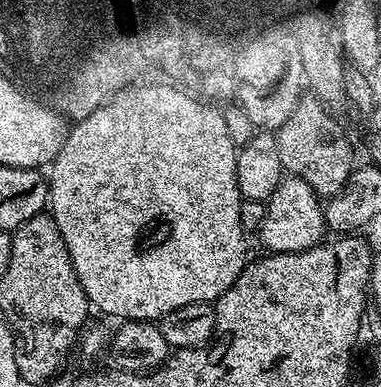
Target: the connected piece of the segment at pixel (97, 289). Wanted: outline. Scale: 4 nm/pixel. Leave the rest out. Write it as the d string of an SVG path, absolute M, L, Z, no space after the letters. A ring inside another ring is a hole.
M174 83L149 84L148 88L128 87L106 100L84 120L74 121L61 150L49 165L49 214L57 222L57 230L61 230L61 238L65 238L73 270L85 290L87 303L92 309L100 308L107 316L119 316L120 321L155 322L181 306L218 300L221 294L225 294L225 290L234 286L245 263L243 255L247 252L246 246L243 245L245 229L241 222L241 197L235 173L237 146L229 138L222 111L218 107L210 108L210 103L192 96L190 92Z

